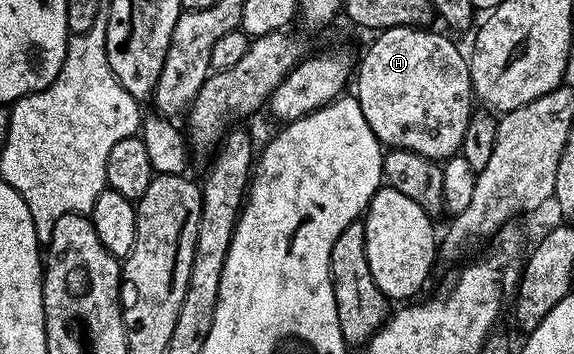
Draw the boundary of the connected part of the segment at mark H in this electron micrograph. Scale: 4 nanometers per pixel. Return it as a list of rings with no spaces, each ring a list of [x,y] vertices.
[[[405,26],[403,28],[385,28],[379,33],[380,36],[364,52],[364,57],[359,57],[358,67],[354,72],[354,95],[356,101],[362,106],[362,114],[366,122],[370,122],[370,130],[380,139],[381,145],[388,148],[401,148],[402,150],[414,150],[414,154],[422,154],[426,158],[443,162],[450,156],[457,155],[462,146],[462,134],[466,134],[466,126],[470,122],[474,111],[474,97],[472,95],[472,79],[468,69],[468,60],[456,49],[452,40],[447,40],[440,32],[427,32],[429,29],[424,26]]]

